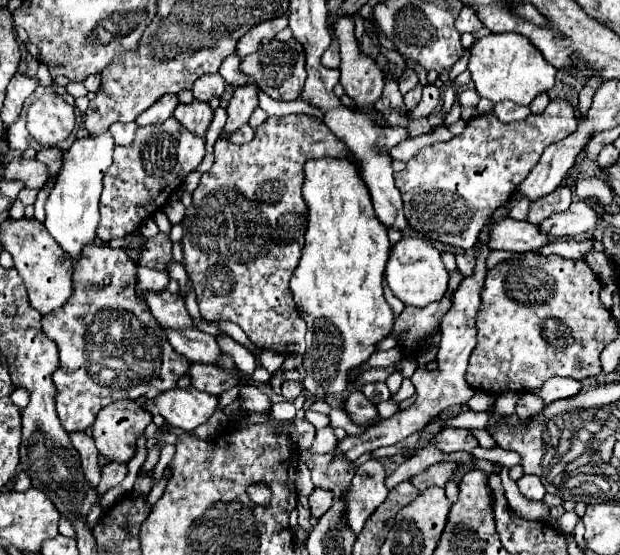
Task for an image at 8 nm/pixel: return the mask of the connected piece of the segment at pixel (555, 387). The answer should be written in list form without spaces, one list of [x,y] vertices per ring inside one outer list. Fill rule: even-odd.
[[[553,376],[545,382],[545,386],[541,386],[539,390],[535,390],[533,394],[537,394],[545,404],[551,404],[559,398],[567,398],[567,396],[575,396],[581,390],[581,382],[571,380],[571,378],[561,378],[561,376]]]

